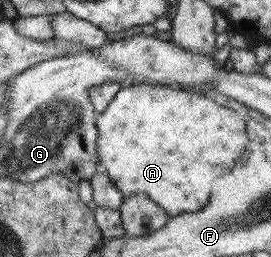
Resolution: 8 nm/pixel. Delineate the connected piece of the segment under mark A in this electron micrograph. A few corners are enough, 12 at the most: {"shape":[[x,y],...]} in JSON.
{"shape":[[124,86],[98,114],[123,196],[198,212],[246,147],[216,98]]}

